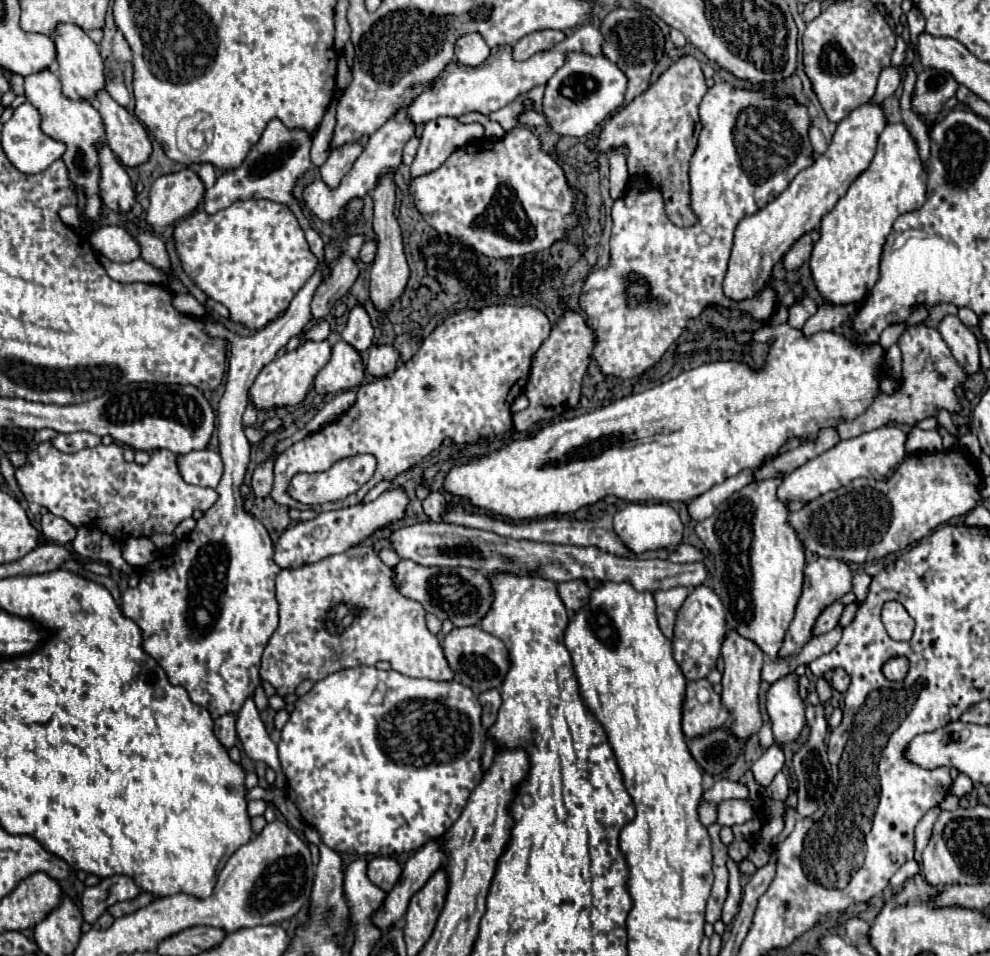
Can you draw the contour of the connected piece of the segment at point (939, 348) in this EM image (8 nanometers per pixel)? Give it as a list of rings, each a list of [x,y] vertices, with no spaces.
[[[919,323],[919,325],[913,325],[911,329],[907,329],[901,335],[899,343],[901,343],[901,353],[903,353],[901,387],[893,395],[885,395],[885,393],[877,395],[877,399],[871,403],[871,407],[863,415],[859,415],[851,423],[841,423],[837,427],[837,433],[839,433],[841,439],[857,437],[859,433],[883,427],[891,421],[915,425],[917,421],[921,421],[925,417],[935,417],[937,409],[947,409],[949,413],[955,413],[955,411],[961,409],[955,389],[965,383],[967,375],[959,367],[959,363],[953,359],[949,347],[941,339],[939,331]]]

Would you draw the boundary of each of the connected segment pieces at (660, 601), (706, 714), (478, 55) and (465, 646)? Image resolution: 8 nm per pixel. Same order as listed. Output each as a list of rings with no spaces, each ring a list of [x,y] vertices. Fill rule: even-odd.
[[[675,587],[675,589],[667,589],[667,591],[655,591],[659,627],[669,639],[673,637],[673,625],[675,625],[677,611],[679,611],[679,607],[685,601],[687,595],[689,595],[689,589],[685,589],[685,587]]]
[[[707,679],[687,683],[687,695],[683,705],[683,733],[691,737],[701,737],[703,733],[711,733],[711,729],[719,729],[725,725],[729,713],[721,705],[721,697],[713,691]],[[707,689],[707,699],[699,699],[697,691]]]
[[[465,33],[459,37],[459,41],[455,41],[455,57],[463,65],[479,67],[489,57],[489,53],[491,49],[479,33]]]
[[[475,625],[473,627],[453,627],[451,633],[443,637],[441,647],[443,647],[445,659],[449,661],[449,667],[455,673],[455,679],[467,685],[473,693],[483,693],[487,689],[501,687],[505,673],[509,669],[509,657],[507,657],[505,645],[497,637],[481,631]]]

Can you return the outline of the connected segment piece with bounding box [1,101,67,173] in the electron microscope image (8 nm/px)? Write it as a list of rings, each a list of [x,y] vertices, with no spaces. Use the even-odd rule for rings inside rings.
[[[23,103],[15,109],[13,117],[3,125],[1,131],[1,145],[9,161],[21,171],[21,173],[41,173],[47,169],[53,161],[61,159],[61,155],[67,151],[67,145],[63,141],[55,141],[49,135],[41,131],[41,115],[31,103]]]

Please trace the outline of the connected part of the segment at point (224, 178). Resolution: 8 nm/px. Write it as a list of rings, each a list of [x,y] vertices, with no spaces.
[[[273,119],[267,129],[263,131],[259,143],[255,143],[247,155],[247,159],[233,171],[225,171],[211,189],[205,191],[203,197],[203,207],[207,213],[217,213],[219,209],[229,207],[235,201],[241,199],[271,199],[277,203],[287,205],[299,219],[305,237],[309,241],[311,251],[323,261],[323,239],[319,237],[319,233],[315,229],[311,229],[309,221],[305,219],[303,207],[301,203],[293,197],[293,187],[297,183],[299,177],[303,177],[307,173],[307,169],[311,167],[311,159],[309,159],[309,151],[311,151],[311,143],[313,137],[305,131],[305,129],[287,129],[279,119]]]

